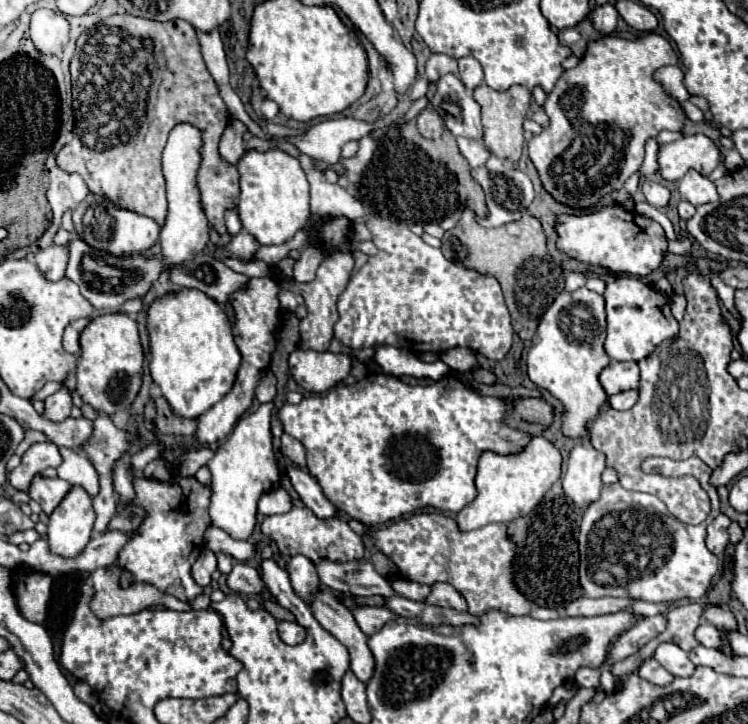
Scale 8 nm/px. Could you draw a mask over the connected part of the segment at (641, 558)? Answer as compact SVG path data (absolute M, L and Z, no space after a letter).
M696 456L686 460L670 460L670 458L652 458L652 462L664 462L664 476L694 476L700 486L710 496L712 512L704 524L688 526L674 518L664 502L656 496L624 490L618 482L604 486L600 500L590 504L584 510L578 546L580 546L580 586L588 598L604 598L618 596L630 600L646 600L646 602L678 602L678 600L700 600L716 572L718 558L706 548L706 526L720 514L716 488L708 484L710 468Z

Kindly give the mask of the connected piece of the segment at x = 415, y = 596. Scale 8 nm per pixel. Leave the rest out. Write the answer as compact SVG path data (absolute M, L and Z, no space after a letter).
M404 578L390 580L390 586L398 596L404 596L404 598L414 600L414 602L422 602L430 592L430 586L418 584L418 582L412 582L412 580L404 580Z

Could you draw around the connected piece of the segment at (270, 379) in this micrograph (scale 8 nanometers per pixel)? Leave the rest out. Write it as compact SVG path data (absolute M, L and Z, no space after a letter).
M266 370L256 388L256 398L258 402L270 402L274 396L276 396L276 376L270 370Z

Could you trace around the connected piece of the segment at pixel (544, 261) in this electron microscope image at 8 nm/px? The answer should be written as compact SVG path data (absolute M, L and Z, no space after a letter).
M464 206L458 224L442 236L442 252L448 260L454 258L466 268L492 274L500 282L508 310L512 314L514 332L522 340L534 338L542 314L554 302L556 294L564 290L562 268L546 250L542 224L528 212L524 212L518 222L508 222L500 228L484 228L478 224L474 210Z

